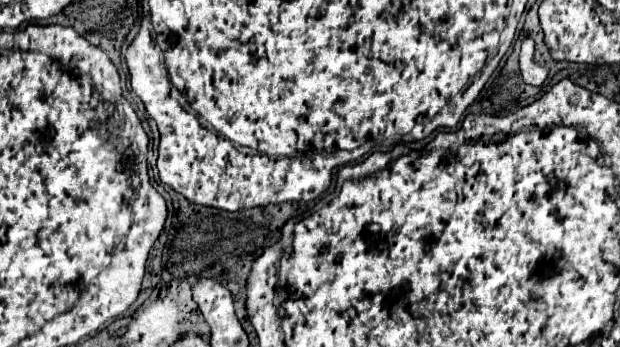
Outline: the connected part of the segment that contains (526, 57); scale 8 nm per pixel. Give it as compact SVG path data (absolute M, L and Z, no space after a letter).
M526 38L522 44L522 52L520 52L520 70L522 70L522 78L526 84L530 86L542 86L544 80L548 78L548 70L534 64L532 60L534 54L534 40Z

